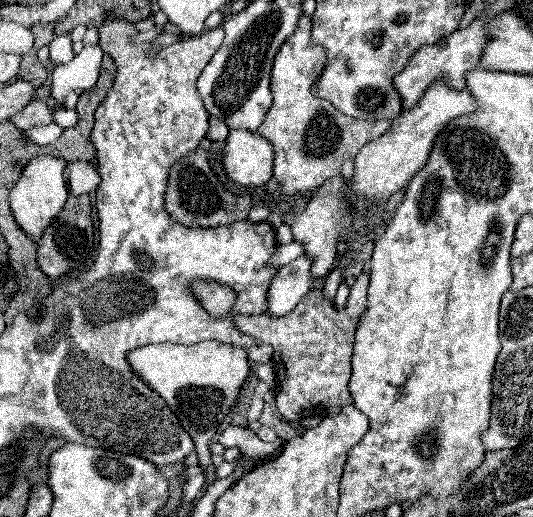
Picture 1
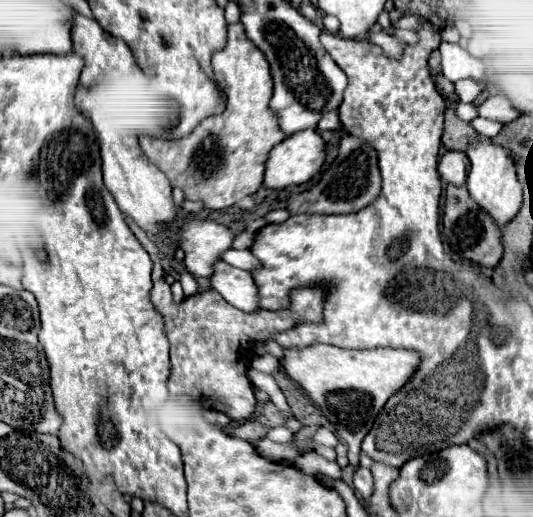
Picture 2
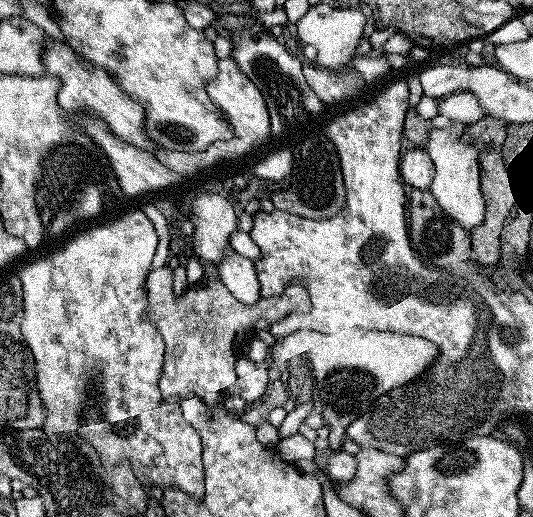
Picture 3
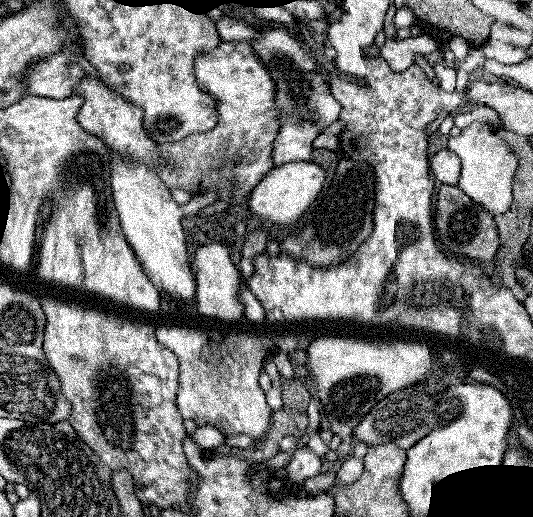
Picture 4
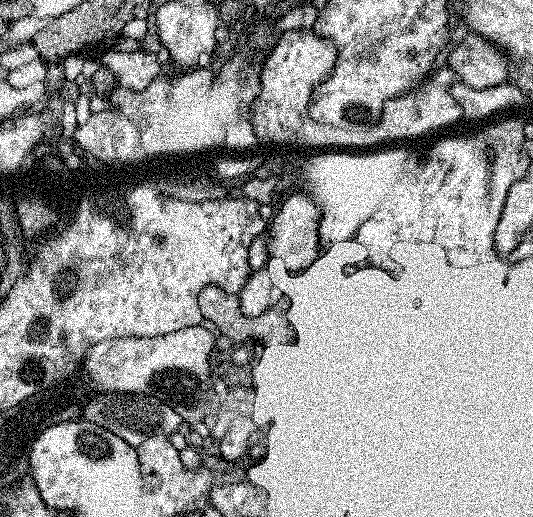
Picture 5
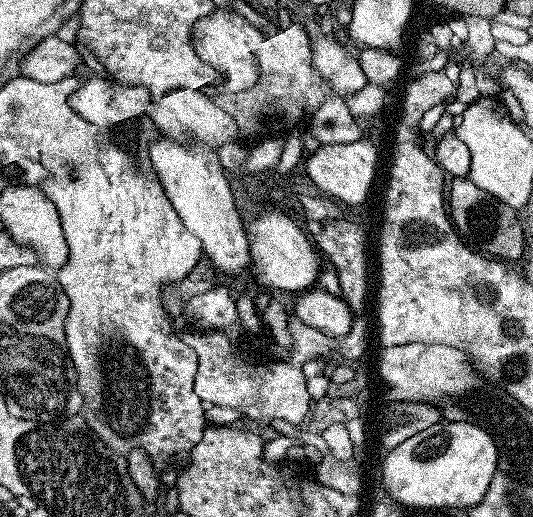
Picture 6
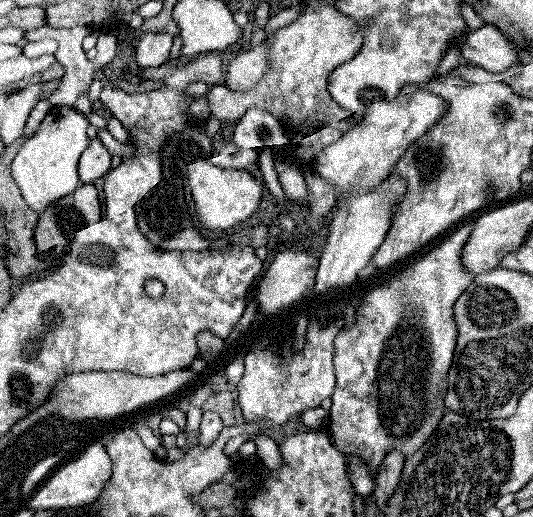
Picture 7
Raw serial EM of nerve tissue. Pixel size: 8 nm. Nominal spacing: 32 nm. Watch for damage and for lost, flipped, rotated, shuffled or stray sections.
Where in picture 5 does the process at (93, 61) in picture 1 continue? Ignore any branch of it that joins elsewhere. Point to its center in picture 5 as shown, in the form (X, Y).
(82, 104)

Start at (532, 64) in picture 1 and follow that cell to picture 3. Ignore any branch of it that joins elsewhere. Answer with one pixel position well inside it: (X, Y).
(16, 48)

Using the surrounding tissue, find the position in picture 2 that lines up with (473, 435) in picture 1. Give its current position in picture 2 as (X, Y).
(66, 423)

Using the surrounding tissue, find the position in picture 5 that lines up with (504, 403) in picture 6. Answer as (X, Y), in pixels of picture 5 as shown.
(32, 402)

